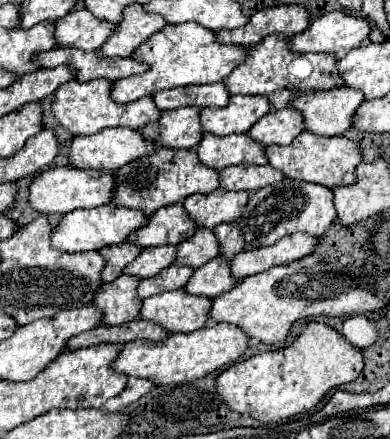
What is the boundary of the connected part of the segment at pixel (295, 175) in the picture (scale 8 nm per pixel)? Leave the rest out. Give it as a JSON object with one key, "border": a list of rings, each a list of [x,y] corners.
{"border":[[[312,132],[298,134],[292,144],[288,146],[266,146],[264,154],[268,158],[268,164],[276,170],[280,170],[286,178],[322,184],[326,188],[346,186],[354,180],[354,168],[362,162],[362,154],[356,142],[344,138],[344,136],[318,136]]]}

